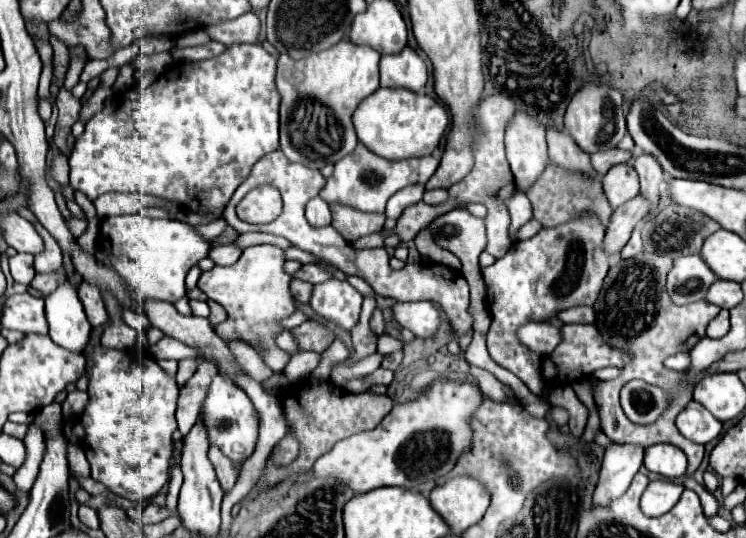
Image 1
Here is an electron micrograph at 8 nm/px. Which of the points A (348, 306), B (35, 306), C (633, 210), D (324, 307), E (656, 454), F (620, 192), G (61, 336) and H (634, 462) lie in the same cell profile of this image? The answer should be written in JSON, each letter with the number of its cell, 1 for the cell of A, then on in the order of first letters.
{"A":1,"B":2,"C":3,"D":1,"E":4,"F":5,"G":6,"H":7}

